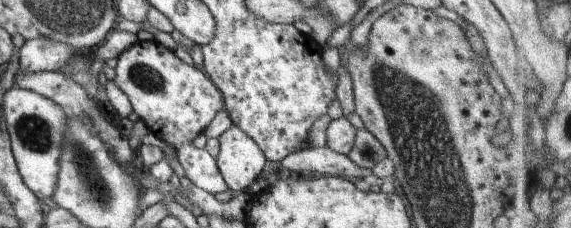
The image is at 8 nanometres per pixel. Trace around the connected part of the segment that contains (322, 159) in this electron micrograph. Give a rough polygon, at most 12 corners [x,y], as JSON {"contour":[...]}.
{"contour":[[327,145],[292,152],[280,163],[282,174],[318,173],[366,179],[357,166]]}

